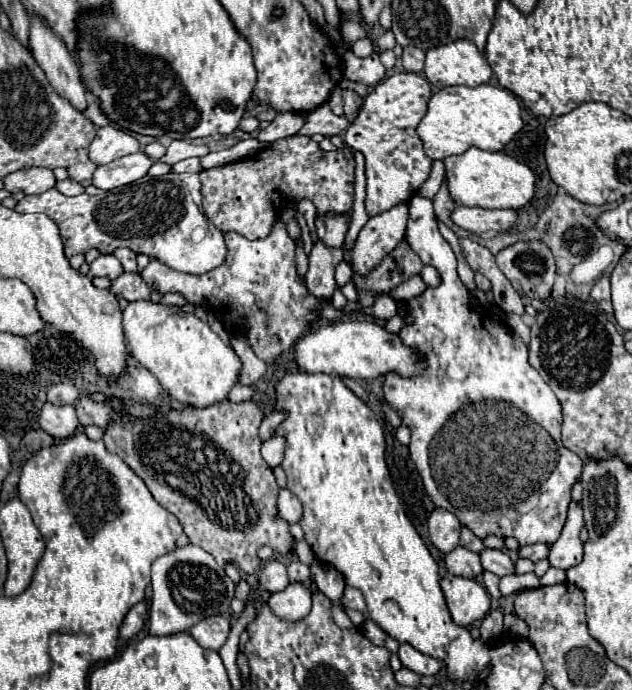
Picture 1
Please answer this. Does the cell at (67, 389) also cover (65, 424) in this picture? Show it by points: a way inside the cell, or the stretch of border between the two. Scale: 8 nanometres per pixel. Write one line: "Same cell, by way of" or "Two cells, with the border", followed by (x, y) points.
Two cells, with the border (45, 401), (57, 406), (74, 405)

